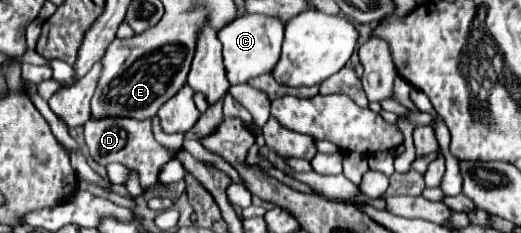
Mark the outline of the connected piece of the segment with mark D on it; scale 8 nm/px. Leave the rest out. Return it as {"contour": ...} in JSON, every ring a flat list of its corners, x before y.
{"contour":[[93,118,85,124,85,144,89,154,101,164,119,162,139,172,140,185,145,192,151,190,159,182,158,174,161,166,171,160,171,153,153,140,151,120,137,122,135,118]]}

